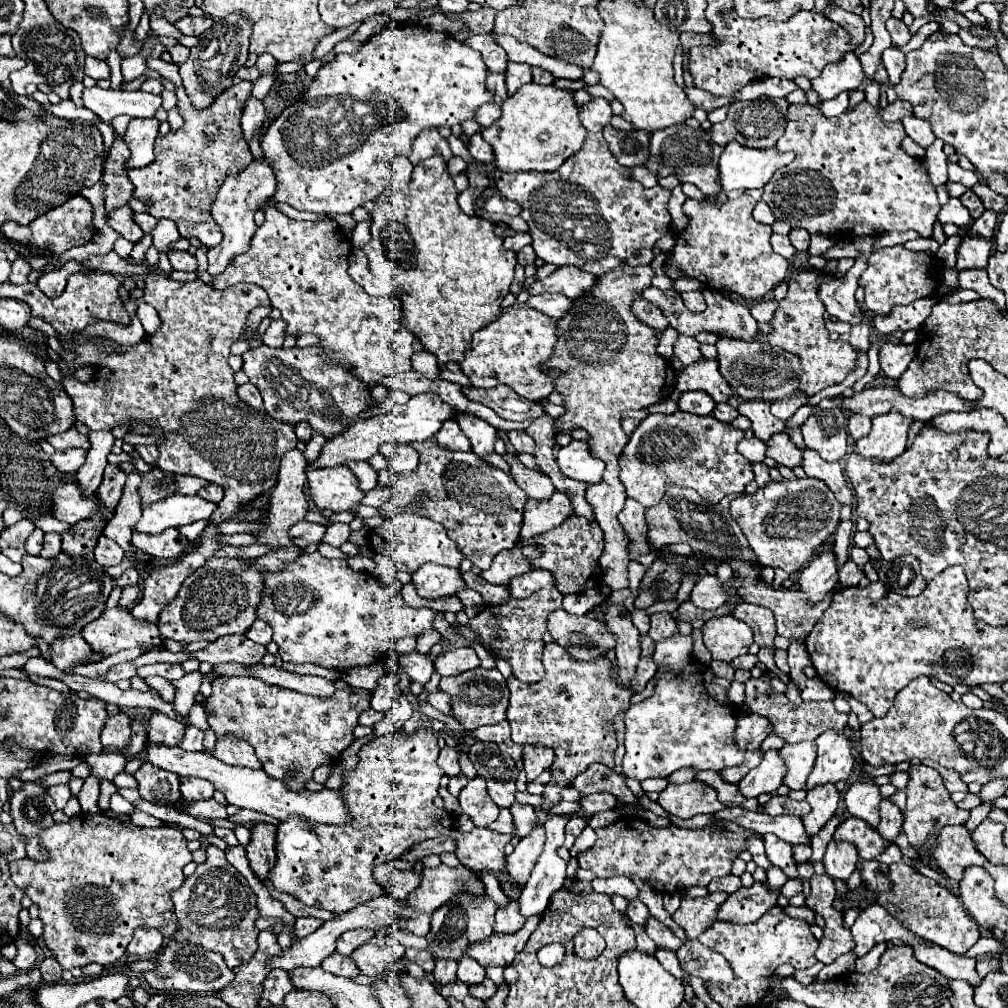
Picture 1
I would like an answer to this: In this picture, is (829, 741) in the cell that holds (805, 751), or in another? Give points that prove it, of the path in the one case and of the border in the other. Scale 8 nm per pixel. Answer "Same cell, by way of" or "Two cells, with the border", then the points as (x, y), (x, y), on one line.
Two cells, with the border (809, 789), (807, 785), (808, 776), (810, 775), (810, 772), (812, 771), (812, 768), (814, 767), (817, 758), (817, 744), (815, 743), (815, 741)

